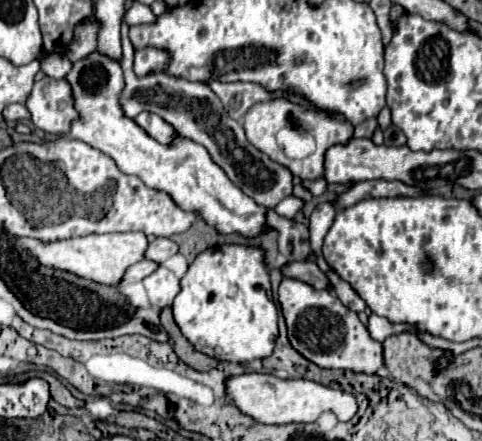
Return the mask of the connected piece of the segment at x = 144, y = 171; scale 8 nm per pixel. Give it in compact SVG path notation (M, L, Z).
M98 49L76 61L64 77L72 89L74 109L78 117L72 121L70 137L80 139L104 153L108 153L120 171L140 177L148 187L170 193L170 197L186 211L198 211L200 217L214 225L222 233L238 231L246 237L254 237L264 231L264 211L256 201L244 195L226 173L210 159L208 151L188 137L176 135L170 143L162 145L150 137L134 119L126 117L120 105L120 93L124 89L124 73L116 59L100 53Z

